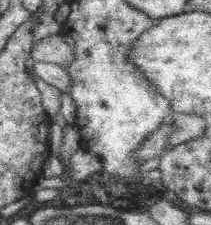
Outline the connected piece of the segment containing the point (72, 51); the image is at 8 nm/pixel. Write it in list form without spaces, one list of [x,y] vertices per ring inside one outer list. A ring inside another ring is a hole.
[[[62,33],[54,34],[38,41],[31,50],[35,61],[66,65],[70,67],[76,59],[76,47],[72,48],[62,40]]]

